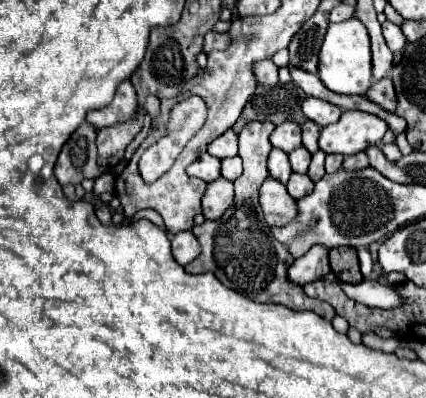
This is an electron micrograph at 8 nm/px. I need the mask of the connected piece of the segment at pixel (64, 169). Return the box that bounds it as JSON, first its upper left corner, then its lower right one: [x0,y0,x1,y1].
[56,123,102,185]

